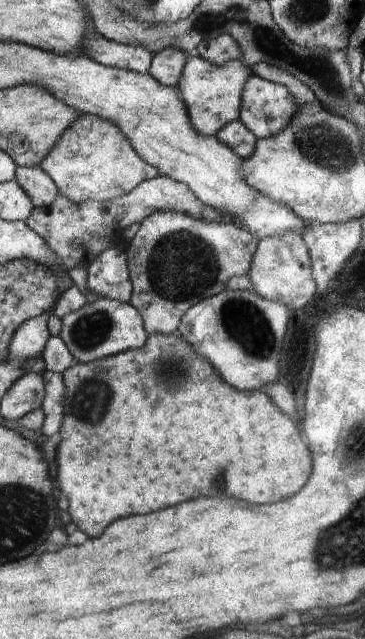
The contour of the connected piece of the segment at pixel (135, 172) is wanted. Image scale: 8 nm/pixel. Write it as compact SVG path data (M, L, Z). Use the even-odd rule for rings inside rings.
M81 114L80 118L64 133L60 142L41 168L59 187L60 194L73 202L84 200L109 202L133 192L137 185L161 175L156 166L145 162L122 130L107 119Z

